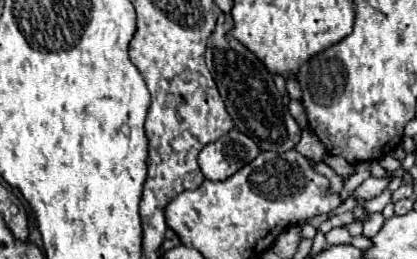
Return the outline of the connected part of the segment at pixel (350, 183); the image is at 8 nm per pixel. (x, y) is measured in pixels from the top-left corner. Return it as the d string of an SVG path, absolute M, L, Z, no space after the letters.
M360 162L356 165L356 173L345 182L340 192L342 203L350 196L350 193L352 193L356 187L370 177L369 164L369 162Z

